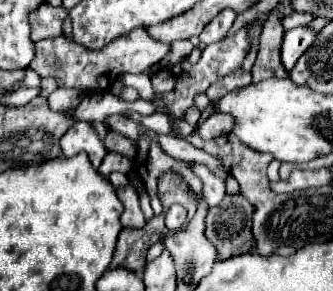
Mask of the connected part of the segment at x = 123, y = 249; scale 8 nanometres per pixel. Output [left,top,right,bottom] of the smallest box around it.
[110,215,174,271]

